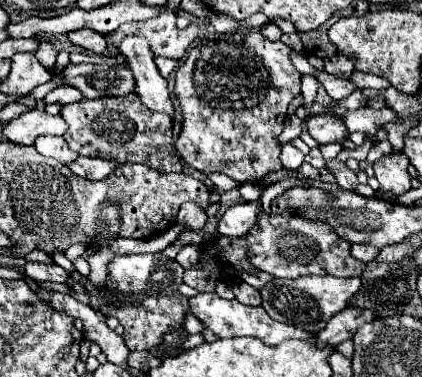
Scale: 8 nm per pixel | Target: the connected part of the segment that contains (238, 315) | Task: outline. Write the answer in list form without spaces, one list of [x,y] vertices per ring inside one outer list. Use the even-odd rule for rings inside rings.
[[[199,293],[197,297],[189,299],[189,311],[203,323],[205,329],[211,329],[219,339],[225,337],[257,337],[267,345],[279,345],[285,339],[309,339],[313,333],[291,327],[287,323],[273,321],[263,307],[247,307],[237,299],[227,301],[221,299],[217,293]]]

